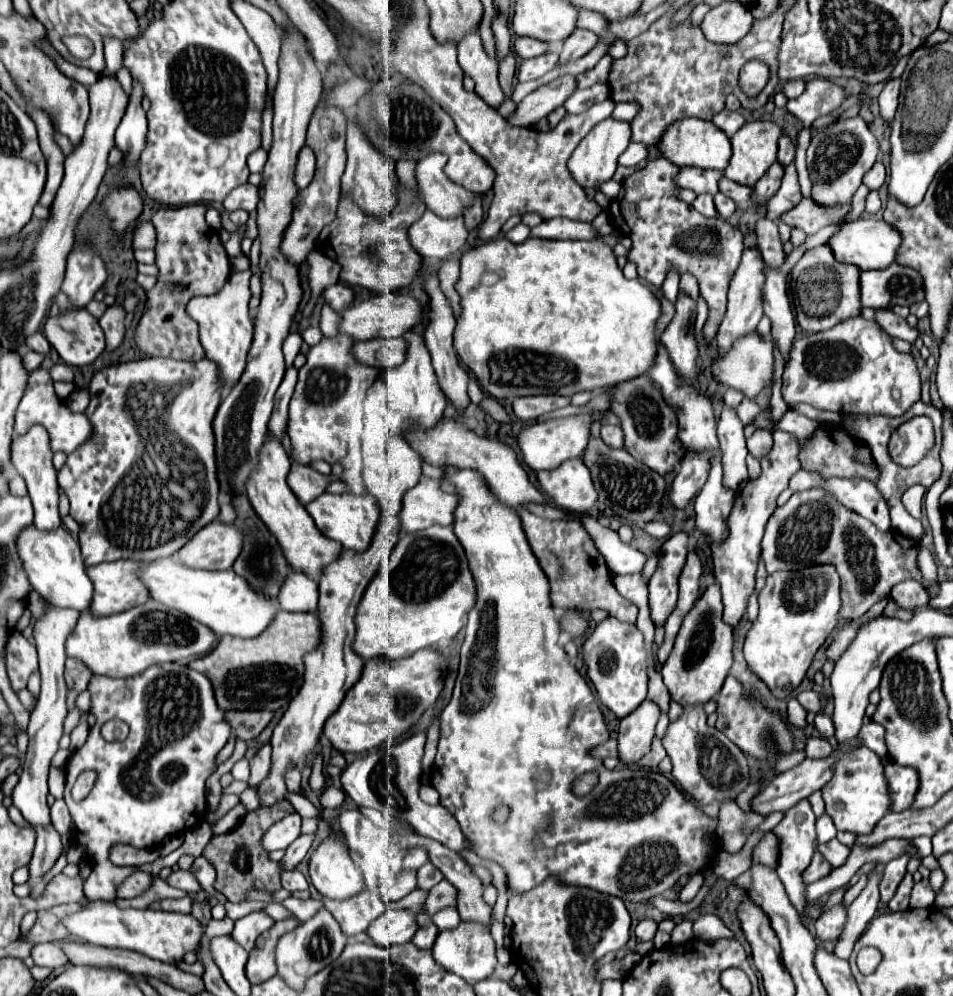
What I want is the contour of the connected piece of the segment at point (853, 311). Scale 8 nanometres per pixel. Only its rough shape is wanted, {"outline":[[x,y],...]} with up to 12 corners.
{"outline":[[828,243],[794,265],[798,325],[810,333],[860,317],[860,269]]}

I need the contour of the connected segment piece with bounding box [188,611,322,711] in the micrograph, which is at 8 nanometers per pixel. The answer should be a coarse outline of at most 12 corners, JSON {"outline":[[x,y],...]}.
{"outline":[[278,611],[254,639],[226,635],[188,667],[220,709],[286,709],[318,613]]}

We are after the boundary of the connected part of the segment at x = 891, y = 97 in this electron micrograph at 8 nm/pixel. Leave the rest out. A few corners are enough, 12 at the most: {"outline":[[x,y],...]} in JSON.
{"outline":[[890,79],[878,95],[880,115],[884,121],[892,121],[900,79]]}

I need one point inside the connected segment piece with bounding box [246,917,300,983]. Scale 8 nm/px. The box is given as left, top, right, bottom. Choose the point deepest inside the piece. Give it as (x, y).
(261, 965)

